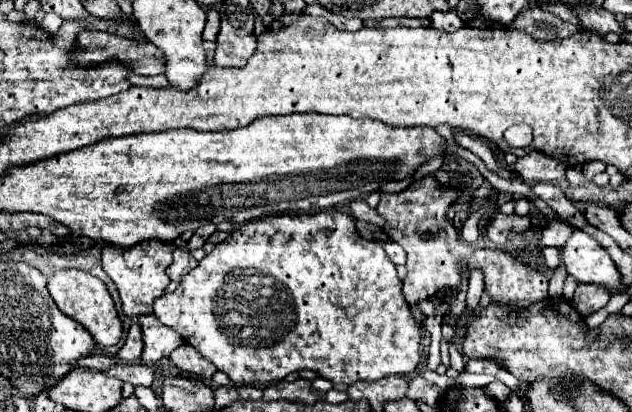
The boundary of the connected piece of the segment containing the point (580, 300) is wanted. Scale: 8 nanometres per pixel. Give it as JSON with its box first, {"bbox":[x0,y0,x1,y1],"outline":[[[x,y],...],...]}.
{"bbox":[571,284,611,316],"outline":[[[579,284],[575,290],[575,296],[571,300],[573,308],[581,314],[587,316],[599,308],[605,308],[605,304],[609,302],[611,292],[607,292],[607,288],[603,286],[595,286],[595,284]]]}

